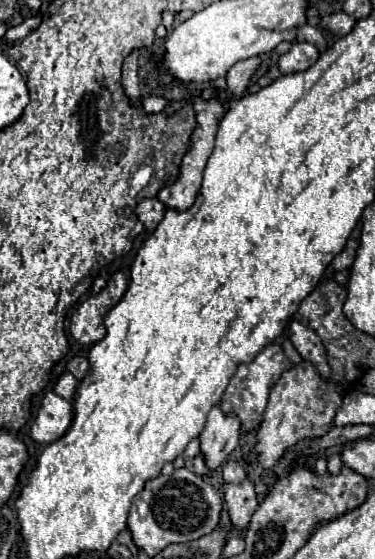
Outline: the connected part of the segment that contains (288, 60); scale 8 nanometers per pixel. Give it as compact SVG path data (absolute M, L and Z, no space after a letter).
M294 42L292 48L278 58L278 68L282 74L292 74L292 72L304 72L308 70L316 60L320 52L314 44L310 42Z

